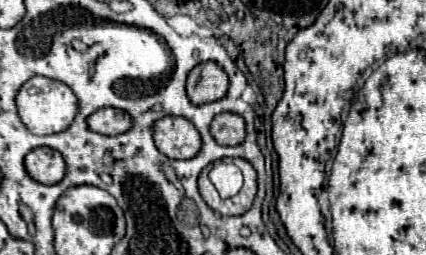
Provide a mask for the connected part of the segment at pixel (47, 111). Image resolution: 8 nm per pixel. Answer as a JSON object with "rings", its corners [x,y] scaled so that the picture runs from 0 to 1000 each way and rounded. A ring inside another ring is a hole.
{"rings":[[[80,298],[61,314],[38,369],[38,416],[42,416],[47,471],[75,525],[131,525],[155,510],[169,486],[169,463],[178,455],[183,431],[174,361],[150,322],[108,298]]]}

